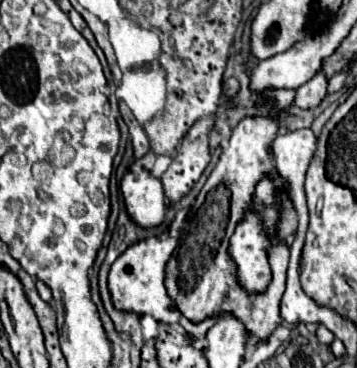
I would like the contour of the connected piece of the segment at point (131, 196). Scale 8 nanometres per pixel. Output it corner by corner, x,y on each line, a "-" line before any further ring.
133,166
121,180
121,192
129,216
139,226
159,226
165,216
163,182
147,168

